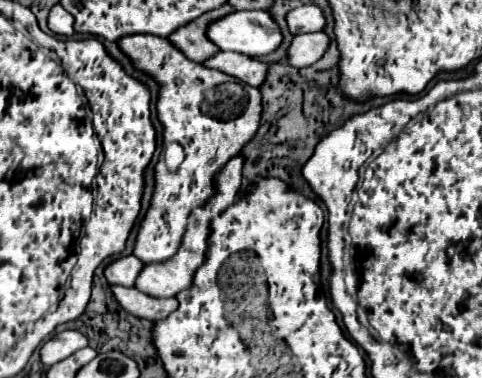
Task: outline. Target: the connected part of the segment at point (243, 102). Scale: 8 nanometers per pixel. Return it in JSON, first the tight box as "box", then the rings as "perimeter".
{"box":[118,35,262,263],"perimeter":[[[128,35],[118,45],[134,61],[136,69],[146,71],[160,83],[158,117],[164,125],[164,143],[180,143],[186,151],[186,159],[176,171],[160,162],[156,164],[154,197],[136,237],[134,255],[144,263],[162,263],[176,255],[188,215],[216,195],[216,171],[228,159],[240,155],[244,143],[256,135],[262,111],[260,89],[218,69],[192,63],[168,39],[156,35]]]}

